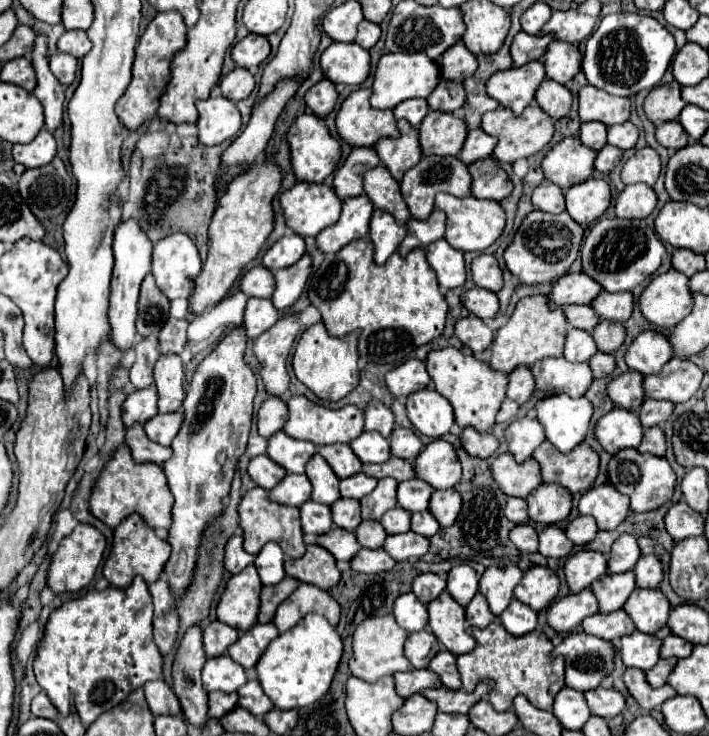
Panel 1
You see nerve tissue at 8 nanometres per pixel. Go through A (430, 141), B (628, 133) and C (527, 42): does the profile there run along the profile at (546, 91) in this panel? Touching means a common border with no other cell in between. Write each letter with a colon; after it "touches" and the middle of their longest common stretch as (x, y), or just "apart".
A: apart
B: apart
C: apart

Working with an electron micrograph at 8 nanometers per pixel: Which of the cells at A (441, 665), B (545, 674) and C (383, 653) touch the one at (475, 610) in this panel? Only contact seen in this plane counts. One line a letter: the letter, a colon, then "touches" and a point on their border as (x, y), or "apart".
A: apart
B: touches (482, 627)
C: apart

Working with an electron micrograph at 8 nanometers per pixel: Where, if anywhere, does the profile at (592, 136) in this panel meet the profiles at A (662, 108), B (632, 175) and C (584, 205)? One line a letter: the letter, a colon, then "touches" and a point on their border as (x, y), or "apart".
A: apart
B: apart
C: apart

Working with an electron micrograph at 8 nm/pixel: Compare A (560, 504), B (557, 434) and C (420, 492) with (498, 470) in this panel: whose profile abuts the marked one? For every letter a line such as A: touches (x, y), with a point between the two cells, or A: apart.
A: touches (533, 490)
B: apart
C: apart

